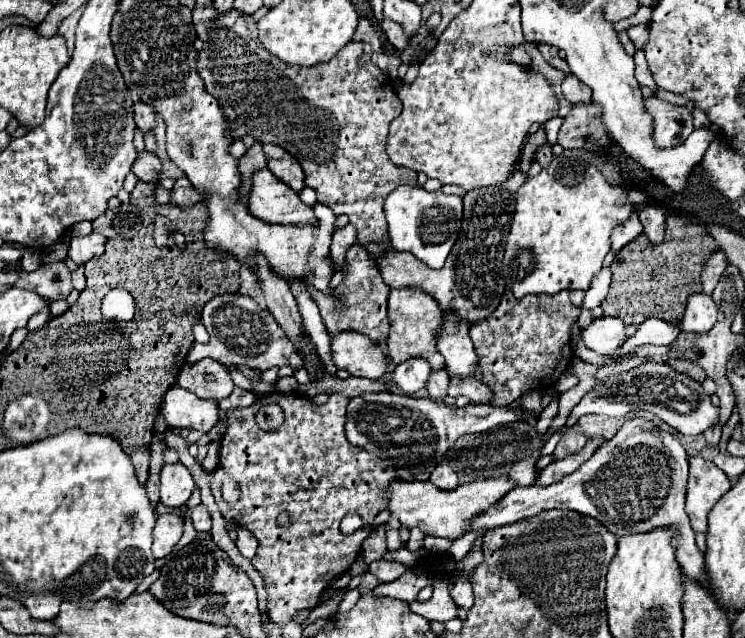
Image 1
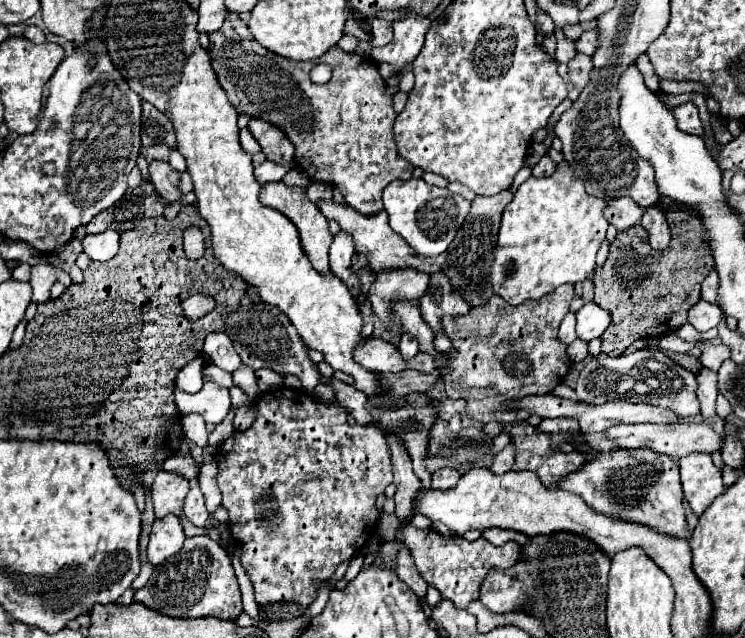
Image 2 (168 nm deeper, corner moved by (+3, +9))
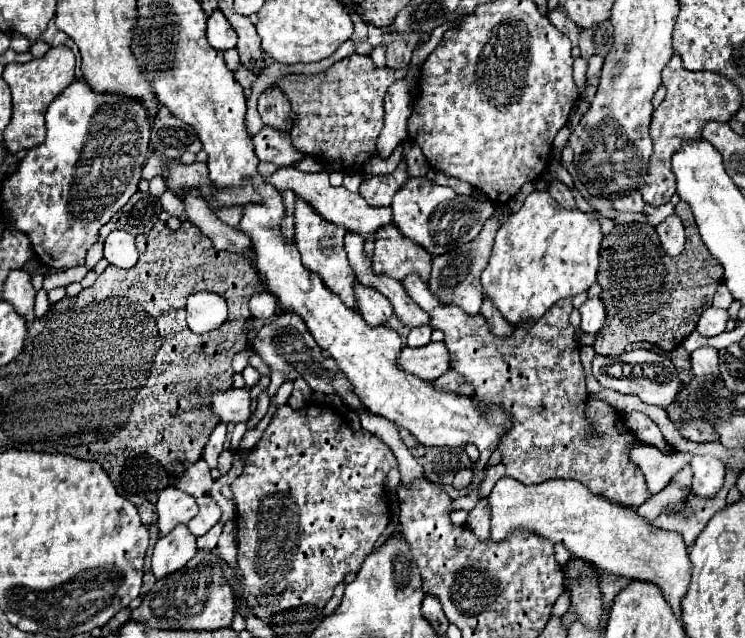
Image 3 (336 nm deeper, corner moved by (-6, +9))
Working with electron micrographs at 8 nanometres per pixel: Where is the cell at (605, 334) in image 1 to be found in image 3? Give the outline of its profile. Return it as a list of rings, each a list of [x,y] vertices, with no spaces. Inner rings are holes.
[[[599,296],[587,298],[579,308],[581,312],[581,330],[587,334],[597,334],[605,324],[605,306]]]

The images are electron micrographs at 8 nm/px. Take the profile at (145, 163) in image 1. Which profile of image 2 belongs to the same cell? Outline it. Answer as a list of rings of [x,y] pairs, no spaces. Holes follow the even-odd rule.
[[[154,160],[148,164],[148,172],[150,172],[150,182],[154,184],[156,192],[168,202],[178,202],[180,200],[180,192],[178,192],[178,172],[174,172],[168,162],[162,160]]]

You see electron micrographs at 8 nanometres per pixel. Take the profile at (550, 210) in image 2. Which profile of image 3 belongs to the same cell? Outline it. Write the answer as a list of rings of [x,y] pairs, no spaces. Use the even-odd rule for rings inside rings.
[[[531,192],[521,210],[511,214],[495,236],[489,264],[481,274],[483,292],[509,324],[535,322],[557,300],[577,296],[589,290],[589,286],[597,280],[595,276],[599,268],[601,240],[601,226],[593,218],[593,214],[583,214],[581,210],[565,210],[549,196],[549,192]]]

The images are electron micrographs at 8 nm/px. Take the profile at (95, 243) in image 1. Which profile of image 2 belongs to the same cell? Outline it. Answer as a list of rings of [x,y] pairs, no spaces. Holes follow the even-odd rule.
[[[106,230],[100,234],[88,234],[82,240],[84,252],[88,254],[90,260],[110,260],[114,256],[114,252],[118,252],[118,240],[120,234],[114,230]]]

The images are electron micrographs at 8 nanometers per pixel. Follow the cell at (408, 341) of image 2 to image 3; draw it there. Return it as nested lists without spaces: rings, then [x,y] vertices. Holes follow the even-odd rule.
[[[419,326],[419,328],[413,328],[407,336],[407,346],[411,348],[419,348],[419,346],[425,346],[429,344],[431,340],[431,326]]]

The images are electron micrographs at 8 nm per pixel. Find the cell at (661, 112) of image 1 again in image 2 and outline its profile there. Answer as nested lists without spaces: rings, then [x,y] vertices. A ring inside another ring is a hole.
[[[692,102],[678,104],[678,106],[670,108],[670,112],[674,114],[674,120],[676,120],[676,124],[678,124],[678,128],[680,128],[682,132],[696,134],[696,136],[702,136],[702,134],[704,134],[702,122],[700,122],[700,118],[698,118],[698,108],[696,108]]]

